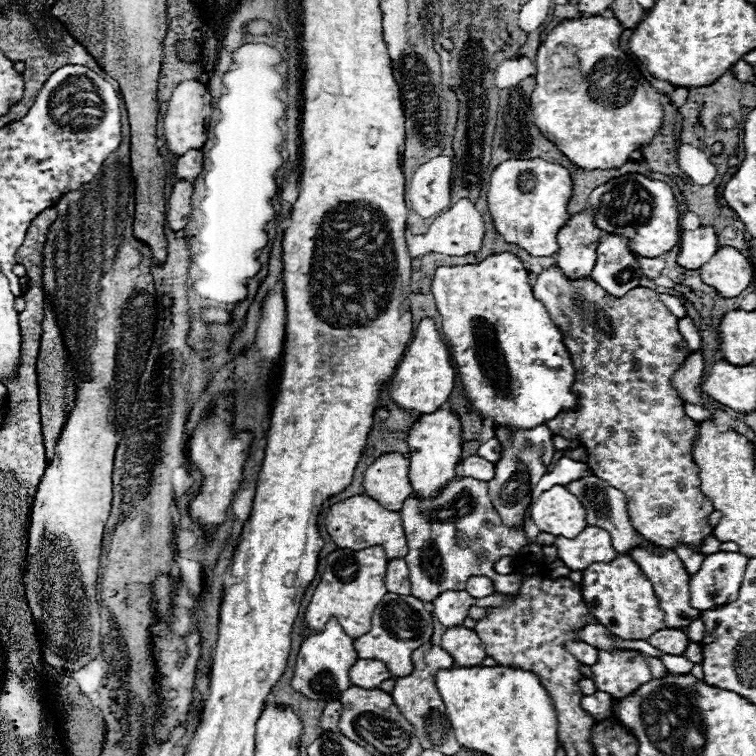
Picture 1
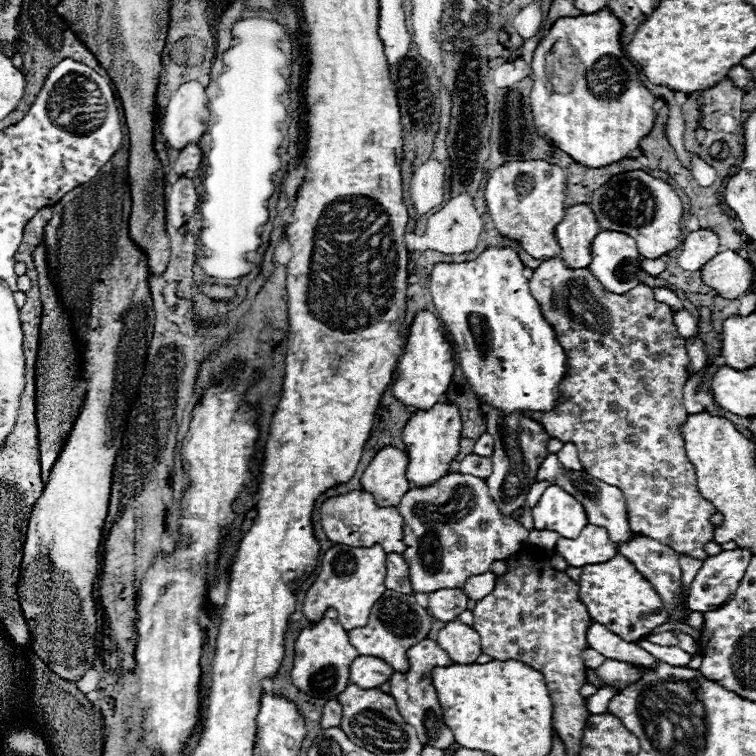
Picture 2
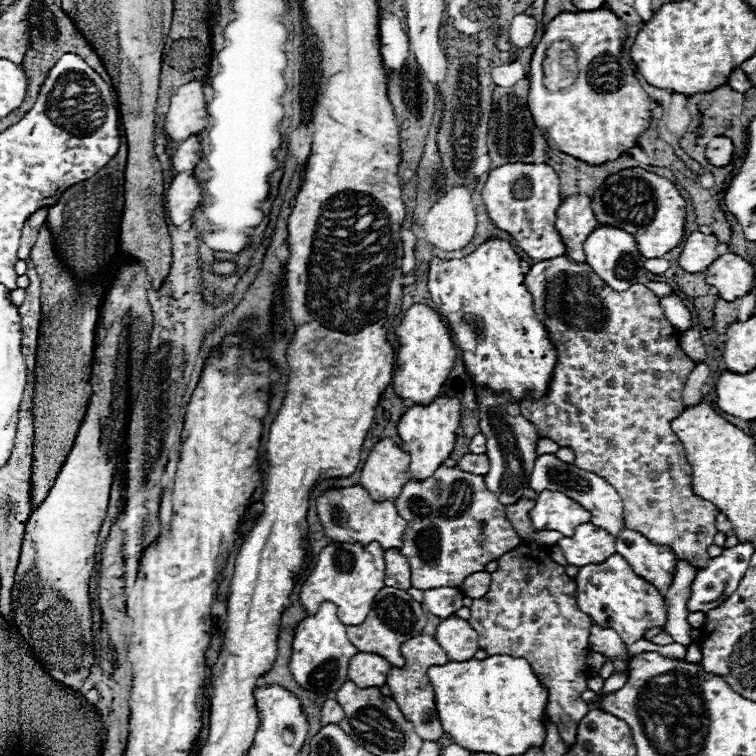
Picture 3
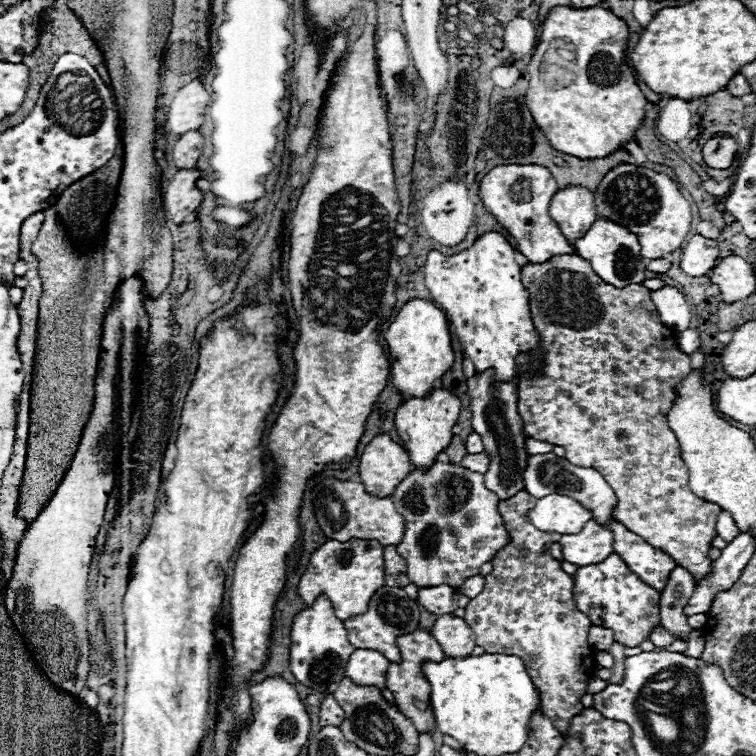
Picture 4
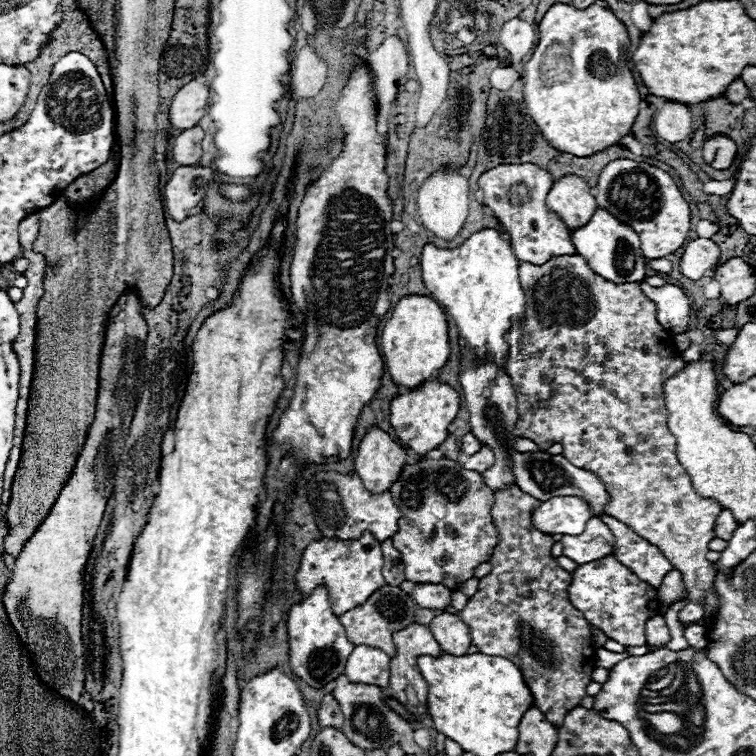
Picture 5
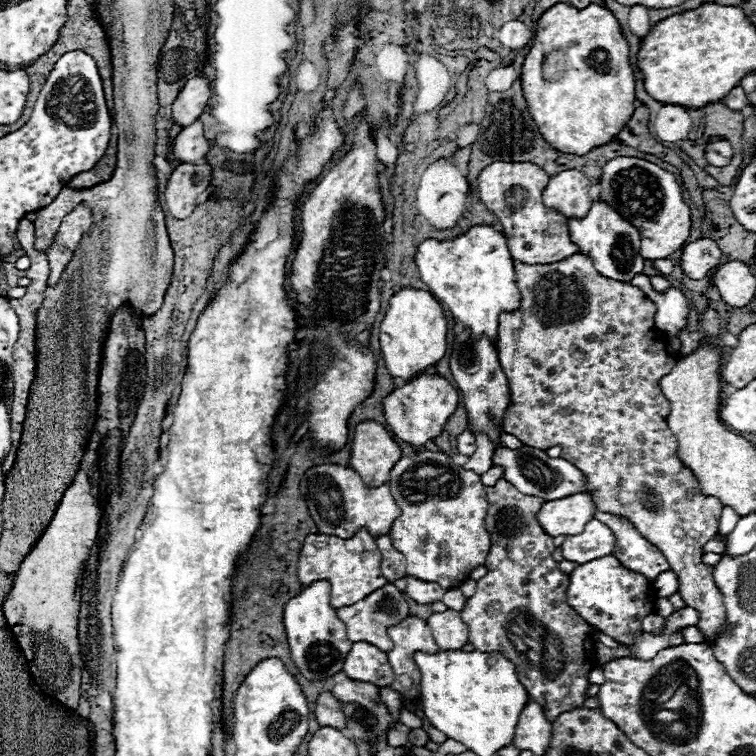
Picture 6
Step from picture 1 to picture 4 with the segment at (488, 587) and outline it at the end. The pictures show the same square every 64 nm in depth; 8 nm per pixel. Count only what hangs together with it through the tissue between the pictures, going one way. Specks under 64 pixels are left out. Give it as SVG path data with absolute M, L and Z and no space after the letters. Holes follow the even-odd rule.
M472 576L472 578L468 578L462 586L460 586L460 592L464 594L464 596L468 596L468 598L472 598L472 596L478 596L480 592L482 592L482 586L484 586L484 576Z

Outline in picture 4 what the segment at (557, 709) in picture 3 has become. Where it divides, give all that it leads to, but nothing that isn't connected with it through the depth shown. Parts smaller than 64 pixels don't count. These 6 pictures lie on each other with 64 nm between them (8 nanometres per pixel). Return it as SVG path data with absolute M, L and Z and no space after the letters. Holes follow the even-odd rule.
M520 490L512 498L498 502L498 514L502 516L510 542L502 550L498 550L498 554L492 558L494 568L484 578L482 592L468 602L464 620L474 632L476 646L482 646L486 654L506 654L522 660L528 676L532 678L532 684L540 694L542 714L550 718L552 724L564 734L568 730L570 718L582 712L584 708L580 698L586 694L586 686L596 672L596 652L588 644L588 630L592 622L574 604L572 576L566 574L560 568L560 562L550 556L550 546L552 546L550 534L536 530L528 520L528 512L534 506L536 506L536 498L524 490Z

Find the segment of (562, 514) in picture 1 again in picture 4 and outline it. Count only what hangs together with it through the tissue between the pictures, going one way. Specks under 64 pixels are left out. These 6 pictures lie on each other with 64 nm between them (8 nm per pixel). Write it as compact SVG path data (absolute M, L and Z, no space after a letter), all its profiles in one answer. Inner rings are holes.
M550 494L536 502L536 508L530 512L532 524L542 532L558 534L578 534L584 524L592 518L592 512L584 508L578 500Z

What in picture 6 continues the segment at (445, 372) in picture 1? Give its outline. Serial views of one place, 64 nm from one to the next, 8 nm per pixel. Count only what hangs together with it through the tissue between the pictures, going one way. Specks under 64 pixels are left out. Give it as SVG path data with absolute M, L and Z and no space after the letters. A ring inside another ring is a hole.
M400 288L388 300L388 308L380 322L380 350L388 372L394 378L408 380L446 354L446 318L440 302L426 290Z

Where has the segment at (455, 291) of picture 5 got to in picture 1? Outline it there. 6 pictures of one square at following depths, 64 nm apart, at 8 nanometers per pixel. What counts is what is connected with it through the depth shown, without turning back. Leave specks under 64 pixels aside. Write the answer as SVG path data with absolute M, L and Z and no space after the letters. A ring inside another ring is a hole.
M512 252L486 256L478 264L440 266L432 280L432 294L440 314L440 326L450 346L452 362L466 388L472 406L484 418L492 418L502 426L534 428L554 418L564 408L576 406L576 394L570 392L574 382L574 366L562 344L562 332L552 324L546 308L532 294L528 270Z

